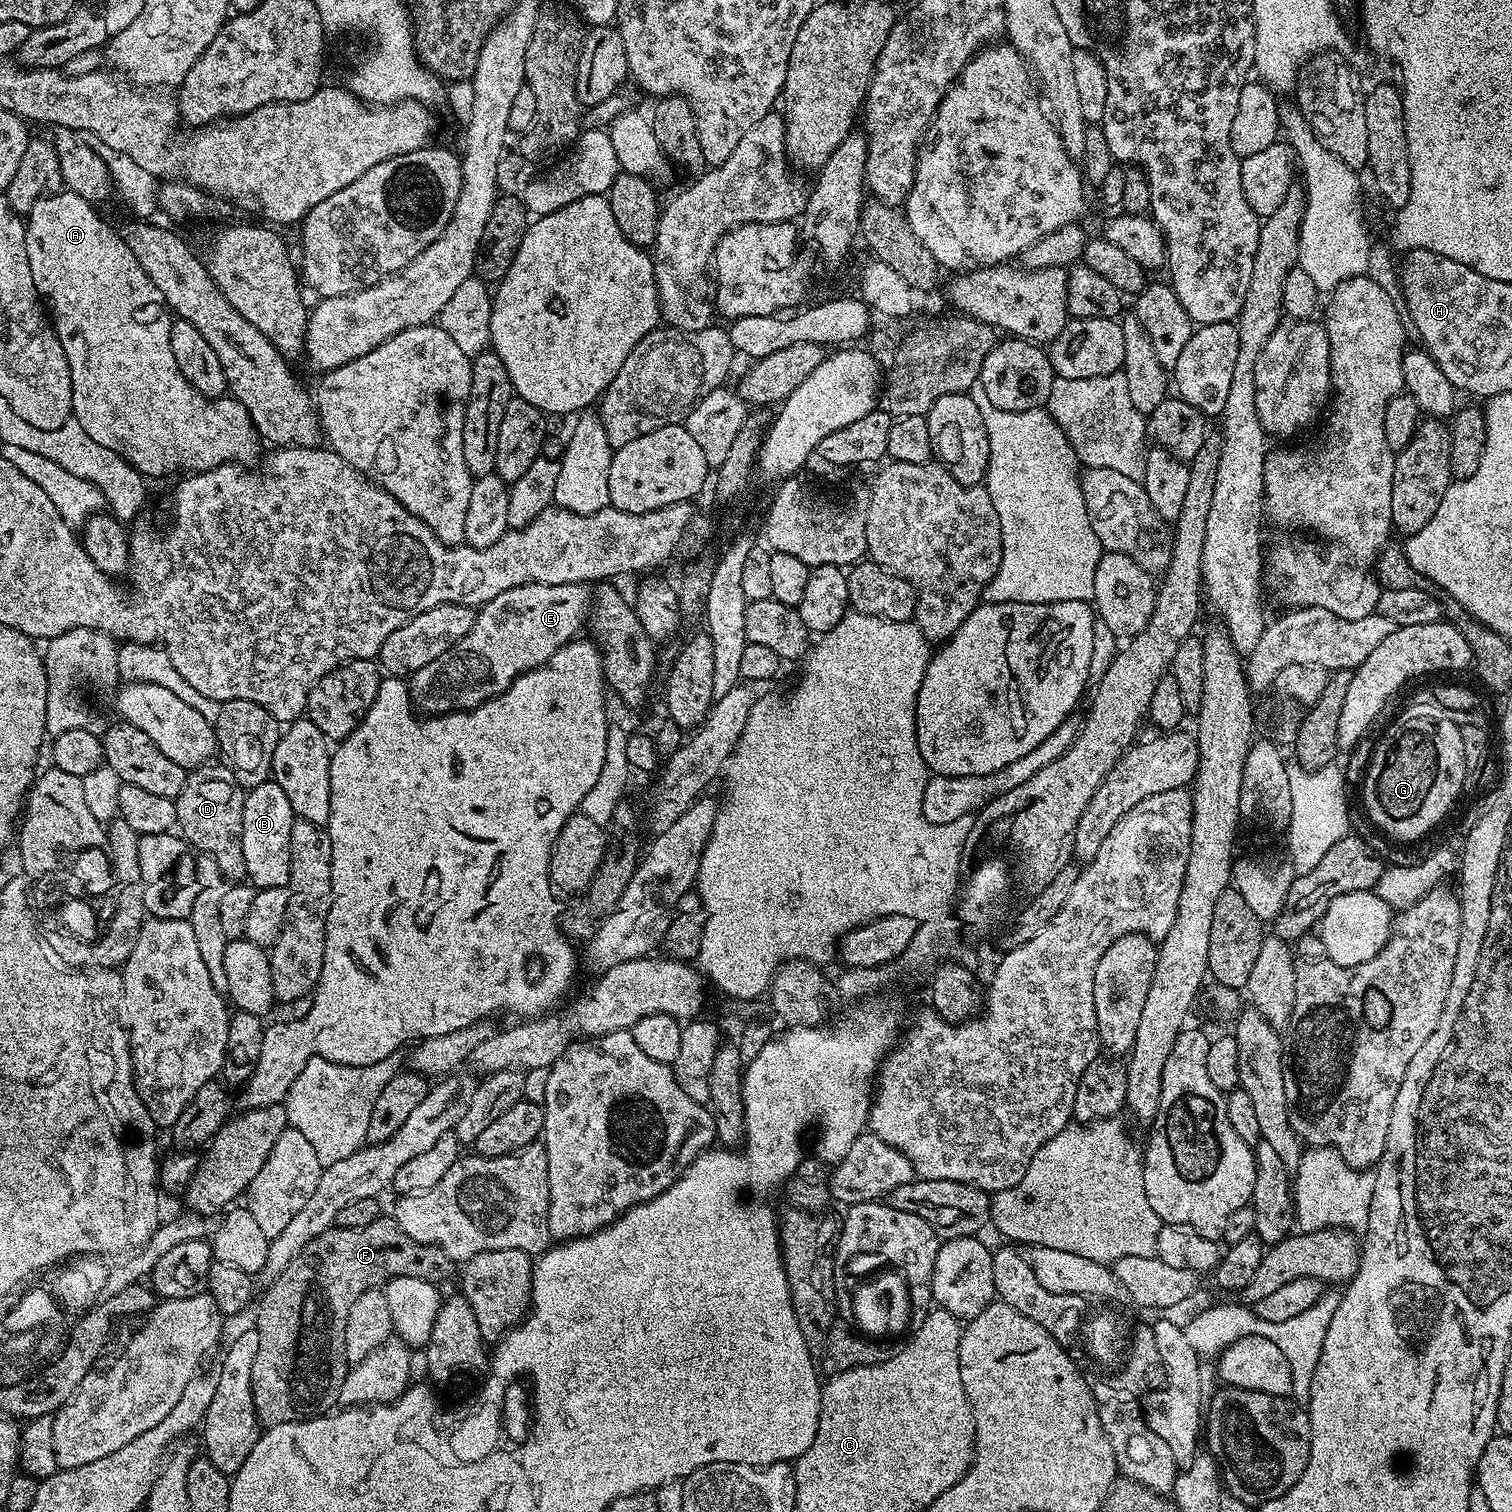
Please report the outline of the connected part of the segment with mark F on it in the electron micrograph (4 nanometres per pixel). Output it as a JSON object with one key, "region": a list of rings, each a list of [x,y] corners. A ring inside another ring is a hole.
{"region":[[[381,1218],[379,1220],[375,1220],[374,1222],[370,1222],[370,1226],[362,1226],[361,1228],[342,1228],[339,1226],[333,1226],[328,1228],[325,1232],[322,1233],[318,1238],[314,1238],[314,1242],[310,1242],[304,1249],[302,1250],[302,1254],[298,1254],[298,1258],[294,1258],[294,1262],[290,1262],[290,1266],[286,1266],[286,1270],[282,1270],[282,1274],[277,1280],[271,1281],[267,1285],[268,1289],[264,1292],[264,1297],[260,1300],[260,1309],[256,1312],[256,1321],[254,1321],[254,1327],[256,1329],[256,1333],[258,1334],[258,1355],[254,1358],[254,1374],[252,1375],[252,1393],[254,1394],[254,1410],[258,1414],[258,1418],[260,1419],[261,1425],[265,1429],[273,1428],[274,1426],[278,1426],[279,1424],[289,1424],[290,1422],[298,1422],[299,1420],[313,1420],[315,1416],[322,1416],[328,1413],[331,1413],[333,1409],[337,1407],[336,1399],[338,1398],[338,1394],[342,1390],[342,1382],[346,1378],[346,1374],[348,1373],[348,1369],[350,1367],[348,1362],[348,1355],[346,1354],[346,1314],[350,1314],[350,1306],[355,1300],[361,1296],[362,1294],[366,1294],[366,1290],[370,1290],[371,1288],[380,1288],[381,1286],[388,1283],[389,1280],[393,1280],[396,1276],[401,1276],[402,1278],[418,1278],[422,1282],[426,1282],[427,1284],[434,1284],[439,1286],[444,1281],[451,1281],[454,1276],[454,1272],[452,1275],[452,1268],[454,1268],[454,1261],[450,1259],[450,1257],[446,1254],[446,1250],[442,1250],[438,1246],[434,1246],[433,1244],[423,1244],[422,1242],[414,1242],[414,1238],[410,1238],[410,1234],[406,1234],[396,1225],[395,1219],[392,1218]]]}

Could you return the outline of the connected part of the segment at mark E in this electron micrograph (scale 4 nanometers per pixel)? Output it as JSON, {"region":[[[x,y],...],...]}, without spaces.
{"region":[[[527,584],[498,594],[498,598],[476,612],[476,621],[474,626],[470,626],[470,634],[466,634],[466,638],[442,654],[442,658],[434,658],[430,666],[422,666],[422,670],[415,672],[407,681],[413,705],[421,713],[444,716],[447,712],[468,712],[502,695],[519,676],[544,667],[559,648],[581,635],[580,627],[583,624],[585,627],[594,599],[593,593],[588,590],[583,584]]]}

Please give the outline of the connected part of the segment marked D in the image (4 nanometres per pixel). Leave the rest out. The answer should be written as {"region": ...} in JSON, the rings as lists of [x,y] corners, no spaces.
{"region":[[[210,762],[200,768],[191,769],[188,772],[187,780],[184,783],[181,794],[176,796],[175,814],[176,822],[181,837],[201,855],[211,855],[221,867],[221,872],[232,878],[240,862],[242,852],[242,806],[246,795],[243,789],[234,778],[233,772],[227,765]]]}

